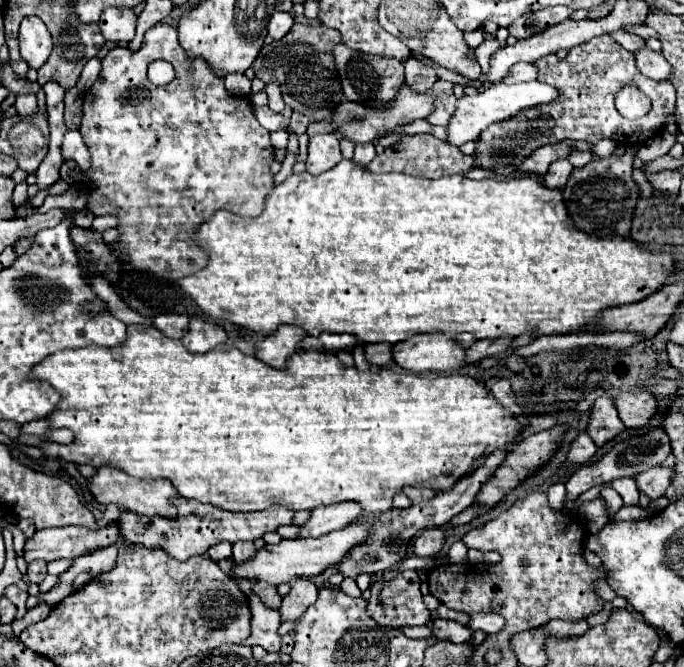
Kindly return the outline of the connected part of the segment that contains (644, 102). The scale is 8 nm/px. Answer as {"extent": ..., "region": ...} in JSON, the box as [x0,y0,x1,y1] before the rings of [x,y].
{"extent":[615,83,651,119],"region":[[[629,83],[621,91],[617,91],[615,107],[625,119],[639,119],[651,110],[651,101],[637,89],[637,85]]]}

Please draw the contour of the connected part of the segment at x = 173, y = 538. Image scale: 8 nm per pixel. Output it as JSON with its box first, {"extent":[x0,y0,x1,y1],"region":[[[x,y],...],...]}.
{"extent":[117,499,259,561],"region":[[[173,499],[171,501],[177,507],[177,517],[169,519],[169,517],[143,517],[131,511],[121,511],[121,517],[117,519],[119,531],[123,535],[123,539],[127,543],[133,545],[141,545],[147,549],[163,549],[169,553],[169,557],[177,559],[177,561],[187,561],[193,555],[205,555],[209,551],[209,547],[221,543],[221,541],[241,541],[241,539],[253,539],[259,537],[259,533],[251,533],[245,529],[245,523],[241,523],[241,519],[245,519],[247,513],[233,513],[233,511],[225,511],[219,509],[215,505],[205,505],[199,501],[191,501],[191,499]]]}

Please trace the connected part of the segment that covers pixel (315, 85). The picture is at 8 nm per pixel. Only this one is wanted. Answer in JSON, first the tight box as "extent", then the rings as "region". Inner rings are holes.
{"extent":[253,23,345,123],"region":[[[295,23],[293,29],[287,33],[287,37],[273,41],[271,45],[265,45],[259,53],[259,57],[253,63],[255,69],[255,77],[265,81],[265,83],[279,83],[281,85],[281,93],[285,99],[285,105],[291,111],[299,111],[303,115],[309,117],[309,121],[319,123],[319,121],[331,121],[333,111],[337,109],[339,103],[345,101],[343,89],[341,89],[341,81],[339,81],[339,73],[335,67],[335,59],[333,59],[333,45],[341,43],[341,35],[325,25],[301,25]]]}

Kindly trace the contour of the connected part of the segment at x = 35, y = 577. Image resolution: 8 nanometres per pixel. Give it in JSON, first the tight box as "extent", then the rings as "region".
{"extent":[27,561,47,583],"region":[[[33,561],[27,567],[27,577],[31,583],[41,583],[47,575],[47,563],[45,561]]]}

